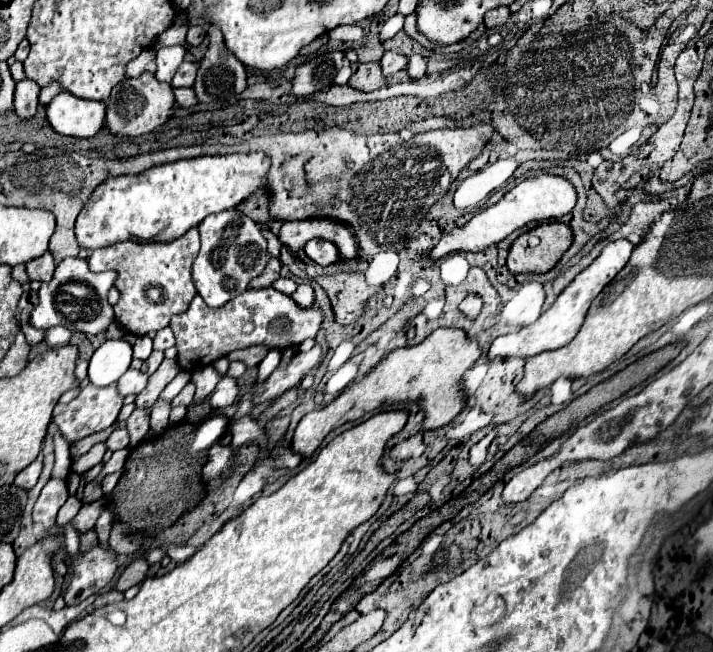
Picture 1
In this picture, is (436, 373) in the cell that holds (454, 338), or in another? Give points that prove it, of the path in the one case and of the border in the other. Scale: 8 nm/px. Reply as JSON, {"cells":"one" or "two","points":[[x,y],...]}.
{"cells":"one","points":[[447,352]]}

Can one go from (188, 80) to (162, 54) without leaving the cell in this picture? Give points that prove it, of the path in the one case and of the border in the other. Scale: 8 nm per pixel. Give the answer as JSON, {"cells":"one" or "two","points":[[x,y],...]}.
{"cells":"two","points":[[171,84],[172,79],[176,74],[176,71],[178,71],[180,65],[185,61]]}

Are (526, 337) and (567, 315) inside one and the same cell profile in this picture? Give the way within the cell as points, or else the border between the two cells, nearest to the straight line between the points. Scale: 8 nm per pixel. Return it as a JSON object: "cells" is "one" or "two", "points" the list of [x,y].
{"cells":"one","points":[[548,329]]}

